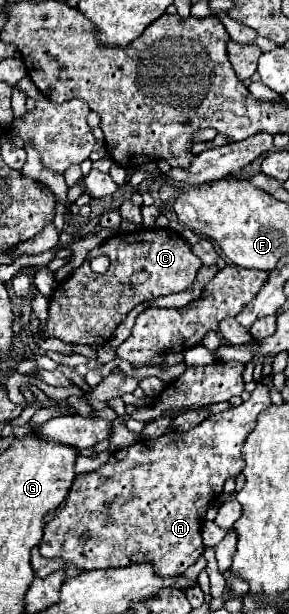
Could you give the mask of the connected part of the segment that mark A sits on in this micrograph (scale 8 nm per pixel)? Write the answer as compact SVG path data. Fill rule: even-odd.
M257 383L257 389L239 407L217 413L189 431L171 429L167 435L157 439L137 441L131 447L113 451L109 461L95 471L79 473L67 495L63 511L55 513L55 517L45 525L45 535L39 543L41 555L67 559L67 563L73 563L85 571L151 561L157 565L157 573L161 577L183 575L185 569L191 567L203 553L201 525L205 521L209 501L217 495L217 491L223 491L229 477L237 477L243 471L241 447L249 431L253 431L259 413L269 405L271 397L267 387Z

